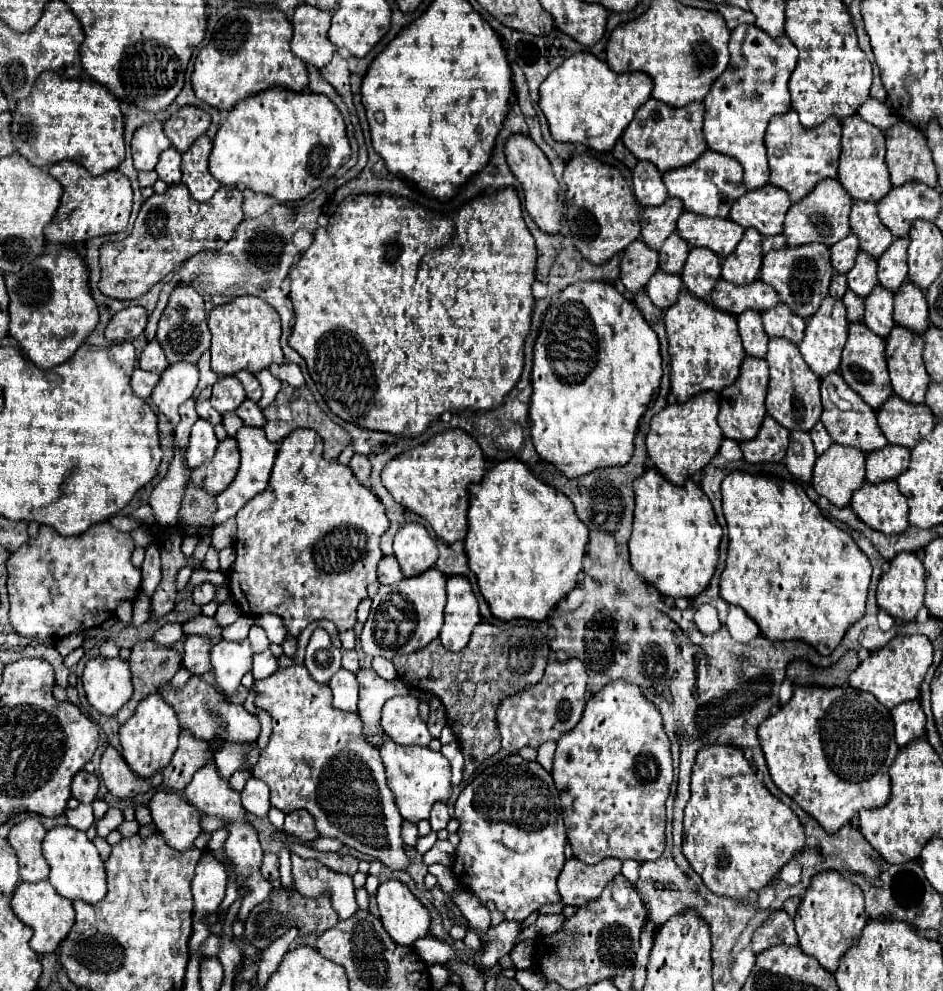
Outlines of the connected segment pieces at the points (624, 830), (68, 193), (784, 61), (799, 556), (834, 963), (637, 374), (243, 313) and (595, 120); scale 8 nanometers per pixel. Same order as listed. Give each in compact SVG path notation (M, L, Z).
M614 682L586 702L582 720L558 740L552 778L560 794L568 842L580 862L598 864L614 856L620 860L632 858L642 864L660 858L666 830L664 802L672 784L672 756L670 740L662 728L662 716L640 688L628 682Z
M64 160L54 166L50 166L50 176L62 184L62 198L56 216L48 224L46 240L58 242L58 244L72 244L72 242L84 242L96 236L108 236L118 234L126 230L130 212L132 212L132 188L130 180L120 170L110 170L102 176L92 176L84 166Z
M738 26L730 34L728 70L712 84L712 90L704 98L704 138L708 148L732 156L742 164L748 190L758 190L768 184L770 168L764 134L772 116L790 110L788 80L796 60L798 50L786 36L768 38L762 30L756 30L756 26Z
M734 472L722 482L722 512L728 522L728 560L720 578L720 596L746 610L768 640L802 640L828 656L846 630L864 616L872 566L856 542L828 518L794 484L774 476L752 476Z
M824 872L812 878L810 888L806 890L800 908L794 916L796 934L800 938L800 948L804 954L814 956L822 968L836 972L840 958L852 948L852 944L862 936L862 928L868 918L864 914L864 896L860 888L846 880L842 874Z
M576 282L564 288L558 300L550 304L534 344L528 422L536 452L570 480L598 468L628 464L634 452L638 420L646 412L646 404L658 394L660 378L658 336L632 302L606 282Z
M240 296L216 306L208 314L208 326L212 332L212 370L220 376L234 376L240 370L256 374L270 364L284 362L280 348L280 316L270 304L256 296Z
M580 52L556 68L540 86L540 108L554 140L584 144L596 152L610 152L636 110L650 98L648 74L616 74L590 52Z

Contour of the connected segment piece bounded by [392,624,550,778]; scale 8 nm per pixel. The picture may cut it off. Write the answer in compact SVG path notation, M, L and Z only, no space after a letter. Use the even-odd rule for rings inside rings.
M478 624L472 630L472 638L468 642L468 646L460 652L450 652L440 644L440 638L432 640L428 646L424 646L422 650L416 650L412 654L402 654L396 656L392 662L396 666L398 678L406 684L406 686L414 686L418 690L430 692L434 696L438 696L446 708L446 718L448 718L448 726L452 728L456 742L464 754L466 766L464 766L464 778L470 778L472 772L490 756L494 756L500 750L500 732L498 732L498 722L496 722L496 710L502 704L504 698L520 694L522 690L534 686L540 682L544 668L548 664L546 656L550 654L548 642L544 638L544 634L536 628L530 626L514 626L508 630L502 630L498 626L492 624Z

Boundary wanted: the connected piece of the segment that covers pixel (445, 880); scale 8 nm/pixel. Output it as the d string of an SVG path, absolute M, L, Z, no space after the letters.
M430 864L427 869L430 874L434 874L438 878L440 888L452 896L454 894L454 886L456 886L456 878L454 878L452 870L442 866L442 864Z

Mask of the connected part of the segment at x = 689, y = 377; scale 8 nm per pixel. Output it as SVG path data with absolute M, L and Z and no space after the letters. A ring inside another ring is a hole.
M682 290L676 304L672 304L664 314L664 324L668 332L668 352L672 358L672 394L682 404L688 398L700 394L700 390L720 392L740 374L742 360L746 352L742 350L742 340L738 334L736 318L716 310L712 304Z

